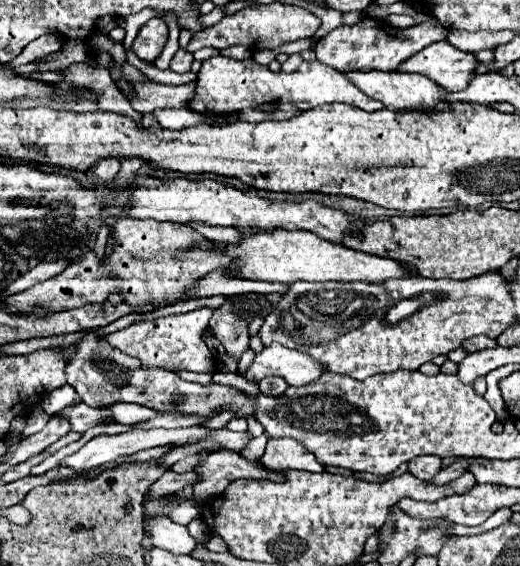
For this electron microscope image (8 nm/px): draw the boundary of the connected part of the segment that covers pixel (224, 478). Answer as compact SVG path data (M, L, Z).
M229 449L209 453L203 461L199 461L195 473L197 481L193 485L193 491L197 501L221 495L225 487L235 479L281 479L275 471L269 471L259 461L249 461L237 451Z

